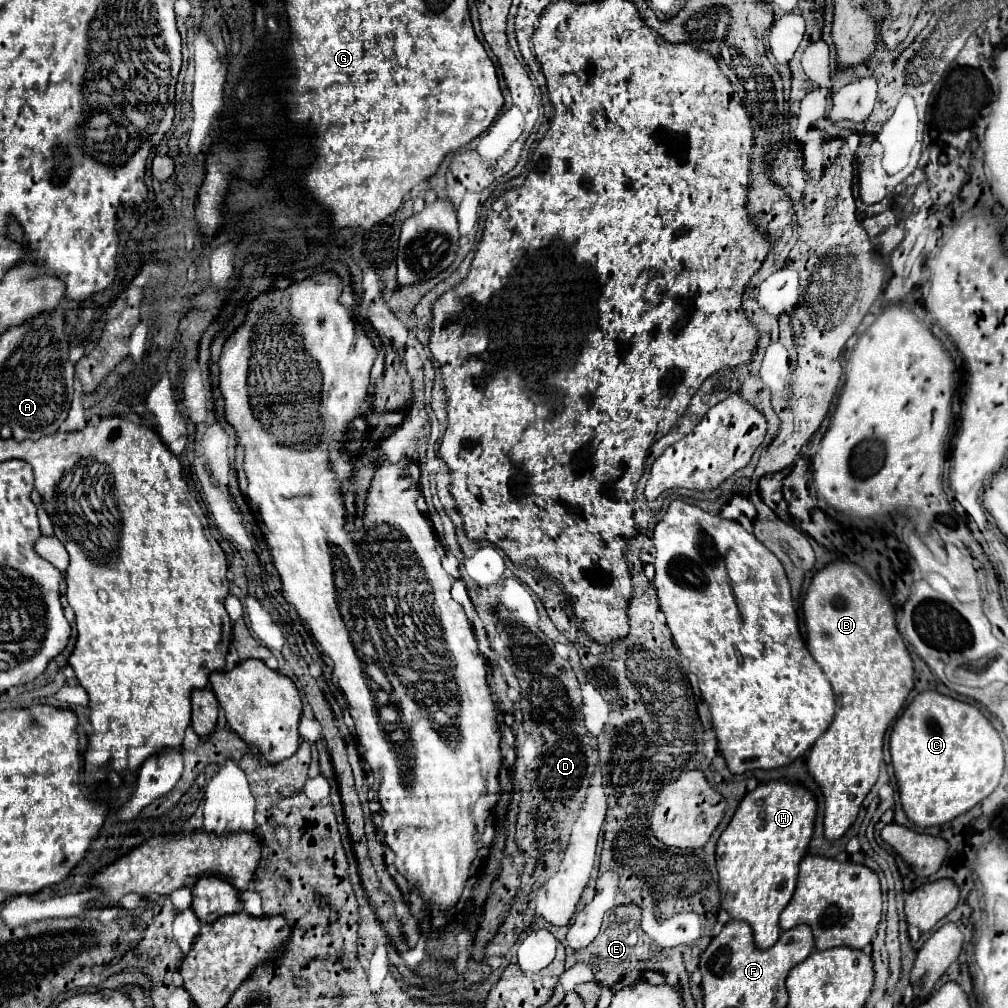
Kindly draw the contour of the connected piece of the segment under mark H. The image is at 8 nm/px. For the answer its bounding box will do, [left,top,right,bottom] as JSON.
[716,781,816,949]

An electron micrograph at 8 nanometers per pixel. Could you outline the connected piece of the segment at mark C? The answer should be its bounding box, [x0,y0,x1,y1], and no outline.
[890,691,1004,827]

